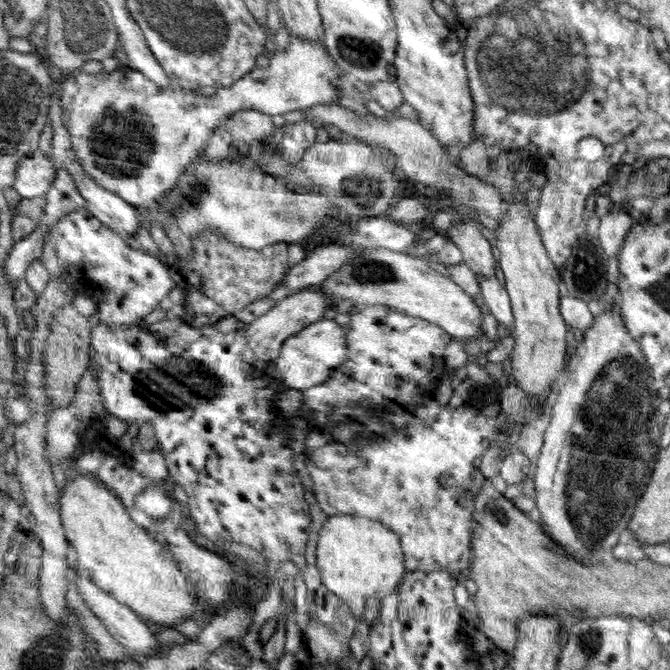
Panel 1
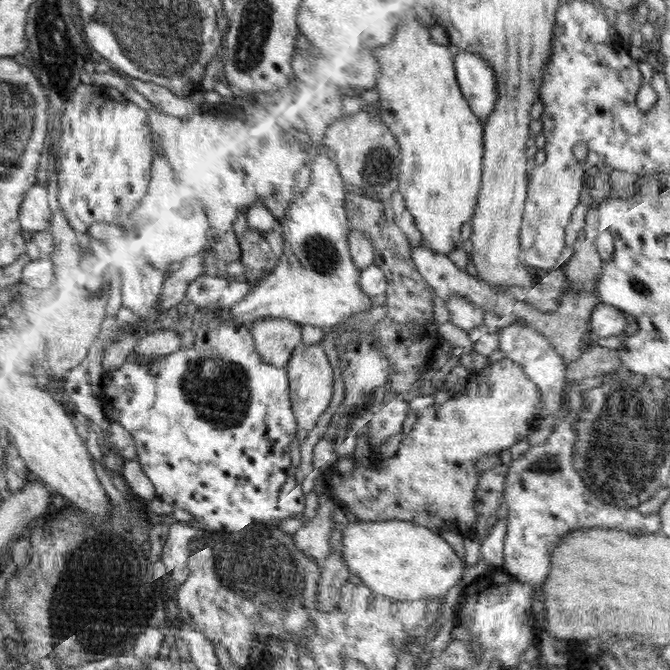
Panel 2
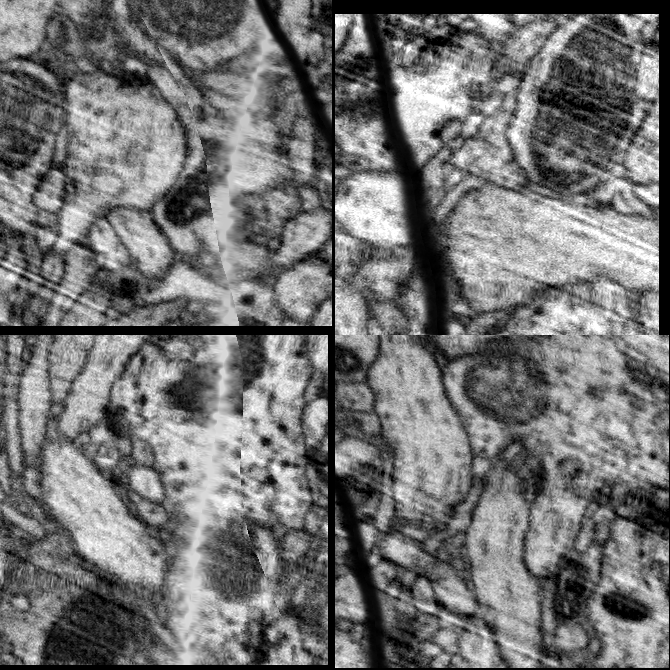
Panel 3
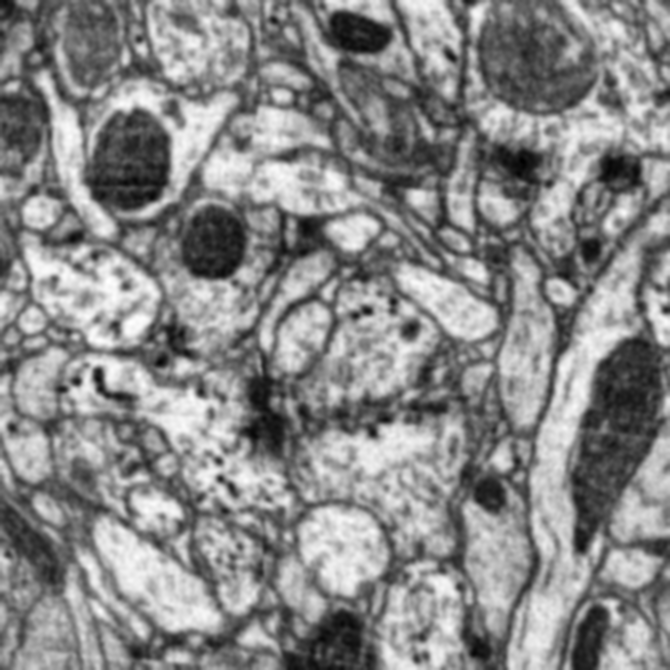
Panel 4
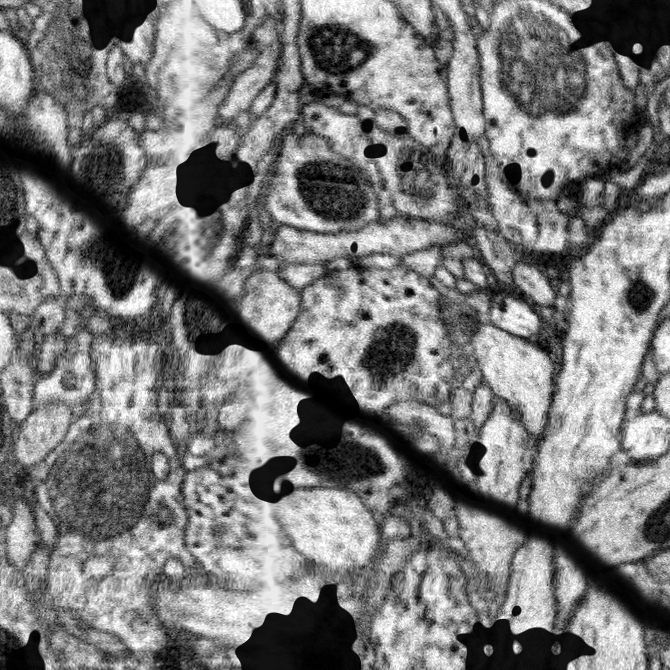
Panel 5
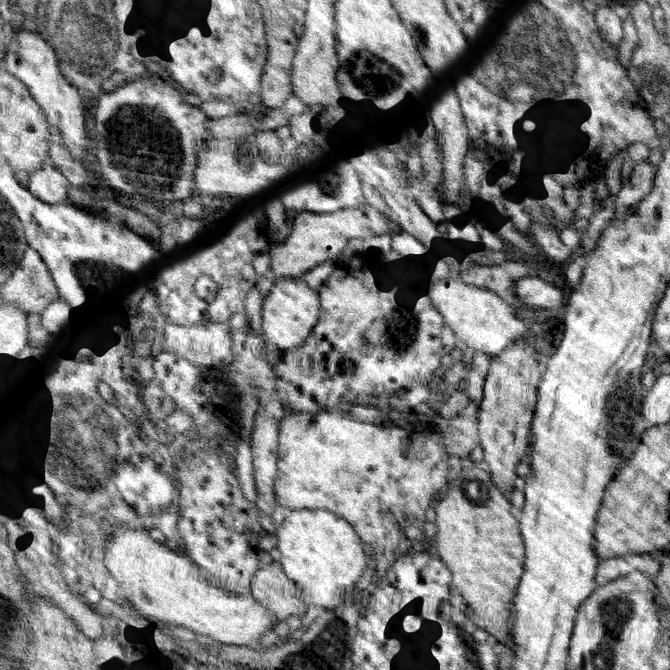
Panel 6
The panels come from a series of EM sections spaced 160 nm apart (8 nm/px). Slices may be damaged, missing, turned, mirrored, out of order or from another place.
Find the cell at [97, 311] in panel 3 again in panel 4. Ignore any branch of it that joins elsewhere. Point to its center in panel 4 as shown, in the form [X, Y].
[38, 376]

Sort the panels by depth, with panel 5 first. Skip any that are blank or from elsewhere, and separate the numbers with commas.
5, 6, 4, 1, 3, 2

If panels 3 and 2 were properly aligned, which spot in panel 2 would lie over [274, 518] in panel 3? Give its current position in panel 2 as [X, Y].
[276, 532]

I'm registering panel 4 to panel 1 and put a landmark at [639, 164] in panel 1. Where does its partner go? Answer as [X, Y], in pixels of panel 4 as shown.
[638, 158]

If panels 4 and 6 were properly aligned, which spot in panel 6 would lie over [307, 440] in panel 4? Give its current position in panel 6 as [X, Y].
[298, 441]

